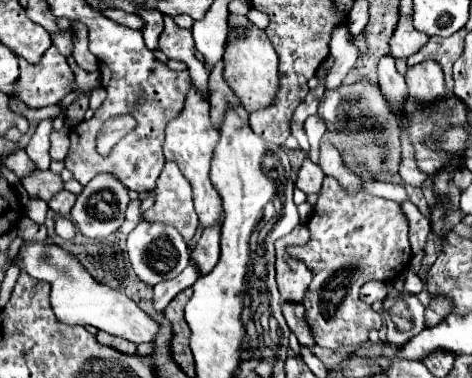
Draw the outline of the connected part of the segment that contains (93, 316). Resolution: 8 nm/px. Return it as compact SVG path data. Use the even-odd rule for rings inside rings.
M24 243L20 249L16 261L20 261L20 269L26 271L34 279L48 281L52 285L50 291L50 303L54 307L54 313L62 323L70 325L92 325L96 329L104 329L112 335L120 335L134 343L154 341L160 333L160 323L154 321L150 315L146 315L130 297L124 293L110 289L102 283L96 283L92 275L62 247L52 243Z

